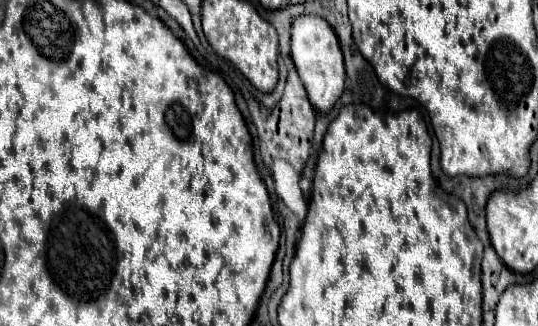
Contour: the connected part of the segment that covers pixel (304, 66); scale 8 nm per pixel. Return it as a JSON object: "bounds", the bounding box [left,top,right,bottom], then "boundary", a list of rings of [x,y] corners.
{"bounds":[291,16,345,112],"boundary":[[[297,16],[291,24],[291,58],[297,74],[319,112],[327,112],[341,98],[345,88],[345,64],[333,28],[321,16]]]}

